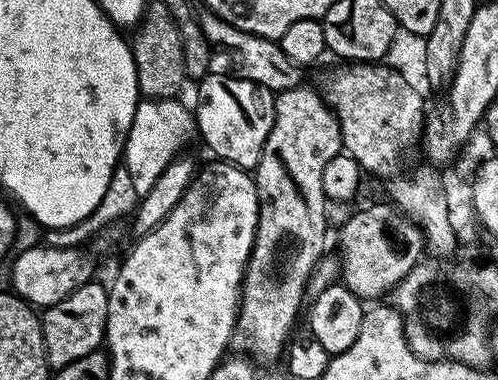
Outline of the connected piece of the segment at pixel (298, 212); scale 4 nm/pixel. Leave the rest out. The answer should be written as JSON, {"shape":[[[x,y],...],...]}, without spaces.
{"shape":[[[306,85],[291,87],[275,95],[273,129],[263,146],[259,163],[253,169],[255,188],[259,194],[259,224],[253,241],[247,269],[243,273],[243,290],[239,296],[239,310],[235,316],[235,332],[230,346],[250,357],[256,364],[280,362],[285,348],[296,330],[303,299],[308,298],[307,282],[313,269],[324,258],[327,247],[327,208],[329,200],[323,188],[325,165],[343,151],[343,134],[334,111],[318,90]]]}

